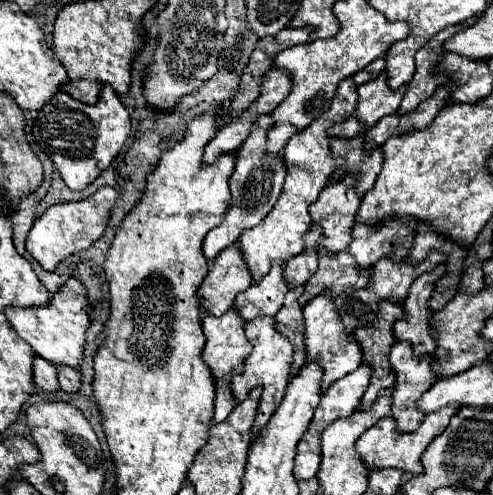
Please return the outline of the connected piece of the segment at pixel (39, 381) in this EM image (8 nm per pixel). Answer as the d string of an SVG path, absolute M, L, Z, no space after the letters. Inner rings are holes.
M34 356L32 368L34 368L34 384L38 388L42 388L48 394L60 388L58 380L56 380L56 368L48 360L44 360L40 356Z

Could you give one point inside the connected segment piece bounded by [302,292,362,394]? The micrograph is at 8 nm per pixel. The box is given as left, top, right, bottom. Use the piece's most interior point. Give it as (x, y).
(326, 343)

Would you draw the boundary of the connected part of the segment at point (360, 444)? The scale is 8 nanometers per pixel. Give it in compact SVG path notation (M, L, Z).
M438 410L438 414L428 414L424 418L424 422L420 424L418 430L410 432L410 434L394 434L394 420L390 416L386 416L384 420L380 420L378 424L374 424L372 428L368 428L356 442L356 452L362 458L364 466L368 468L368 472L372 470L384 470L384 468L400 468L412 476L422 474L422 464L420 458L424 454L424 450L428 448L428 444L446 430L452 414L456 410Z

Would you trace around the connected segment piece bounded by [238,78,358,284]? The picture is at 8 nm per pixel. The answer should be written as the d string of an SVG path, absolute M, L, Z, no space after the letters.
M350 78L340 82L330 110L326 114L322 114L322 118L318 118L306 130L296 132L290 138L290 142L286 144L286 148L282 150L282 158L286 164L286 182L284 182L282 194L280 194L278 202L274 204L274 208L270 210L270 214L258 226L244 230L238 240L254 284L258 284L262 280L262 276L266 276L270 272L272 262L288 262L292 256L296 256L304 250L302 234L308 230L308 226L312 222L310 214L308 214L308 206L312 202L316 202L318 194L322 192L322 188L328 184L328 178L336 170L336 162L330 158L330 152L328 152L326 130L330 126L346 120L354 112L356 102L358 102L358 94L356 94L356 86L350 82Z

